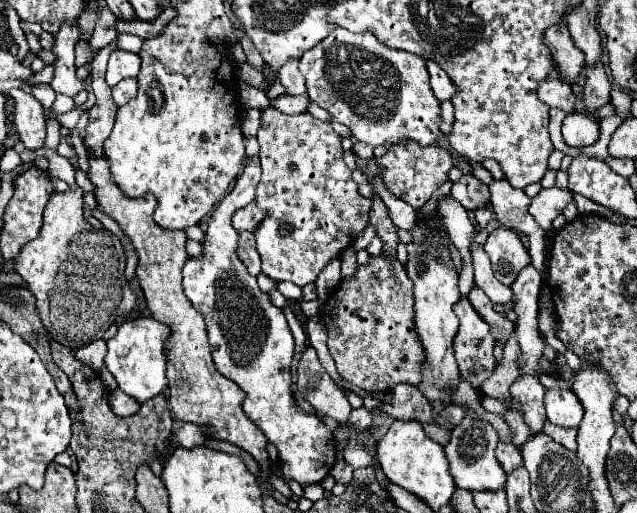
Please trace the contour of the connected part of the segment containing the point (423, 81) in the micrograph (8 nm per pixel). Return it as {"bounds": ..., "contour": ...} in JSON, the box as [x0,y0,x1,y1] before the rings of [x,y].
{"bounds":[300,27,442,147],"contour":[[[336,27],[320,45],[300,57],[300,71],[306,77],[308,97],[336,121],[350,127],[356,141],[372,147],[416,141],[428,147],[442,139],[440,101],[430,87],[426,57],[392,49],[372,31],[350,33]]]}

